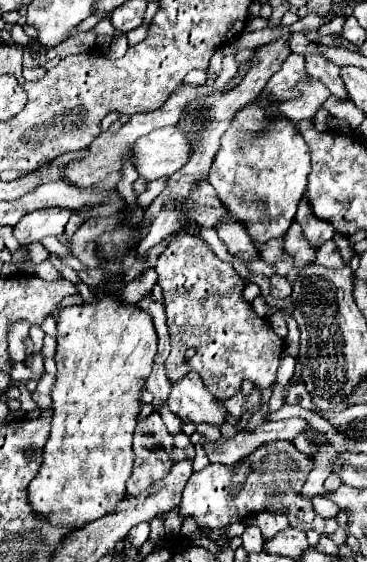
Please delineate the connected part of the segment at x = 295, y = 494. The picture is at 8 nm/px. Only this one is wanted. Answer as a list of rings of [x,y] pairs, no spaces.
[[[271,441],[271,443],[255,449],[247,457],[247,463],[251,465],[247,481],[233,495],[229,495],[229,487],[231,487],[231,477],[235,475],[235,465],[211,463],[203,471],[193,473],[183,491],[181,515],[195,517],[199,527],[215,529],[215,527],[231,525],[235,521],[243,521],[245,515],[269,509],[271,513],[287,515],[291,521],[291,527],[297,527],[301,531],[315,529],[317,533],[333,535],[339,529],[339,521],[335,517],[323,519],[321,515],[317,515],[311,499],[305,499],[305,495],[301,493],[301,489],[307,481],[307,475],[313,469],[313,457],[301,453],[289,441]]]

